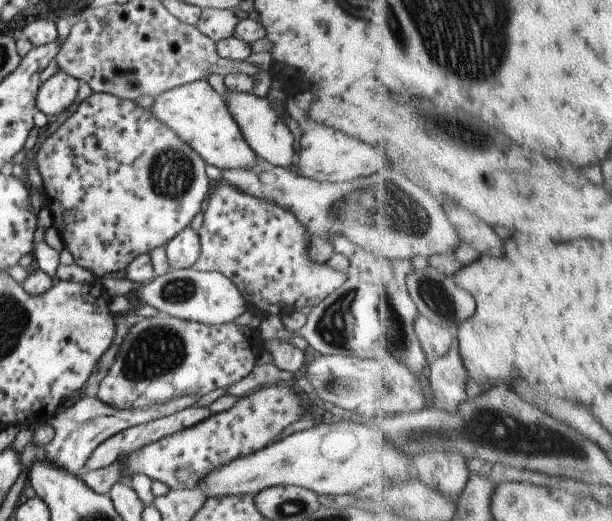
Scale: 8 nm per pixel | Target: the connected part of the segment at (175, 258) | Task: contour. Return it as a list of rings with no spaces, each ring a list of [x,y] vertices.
[[[187,226],[164,246],[164,255],[171,269],[191,268],[199,259],[202,247],[198,231]]]

